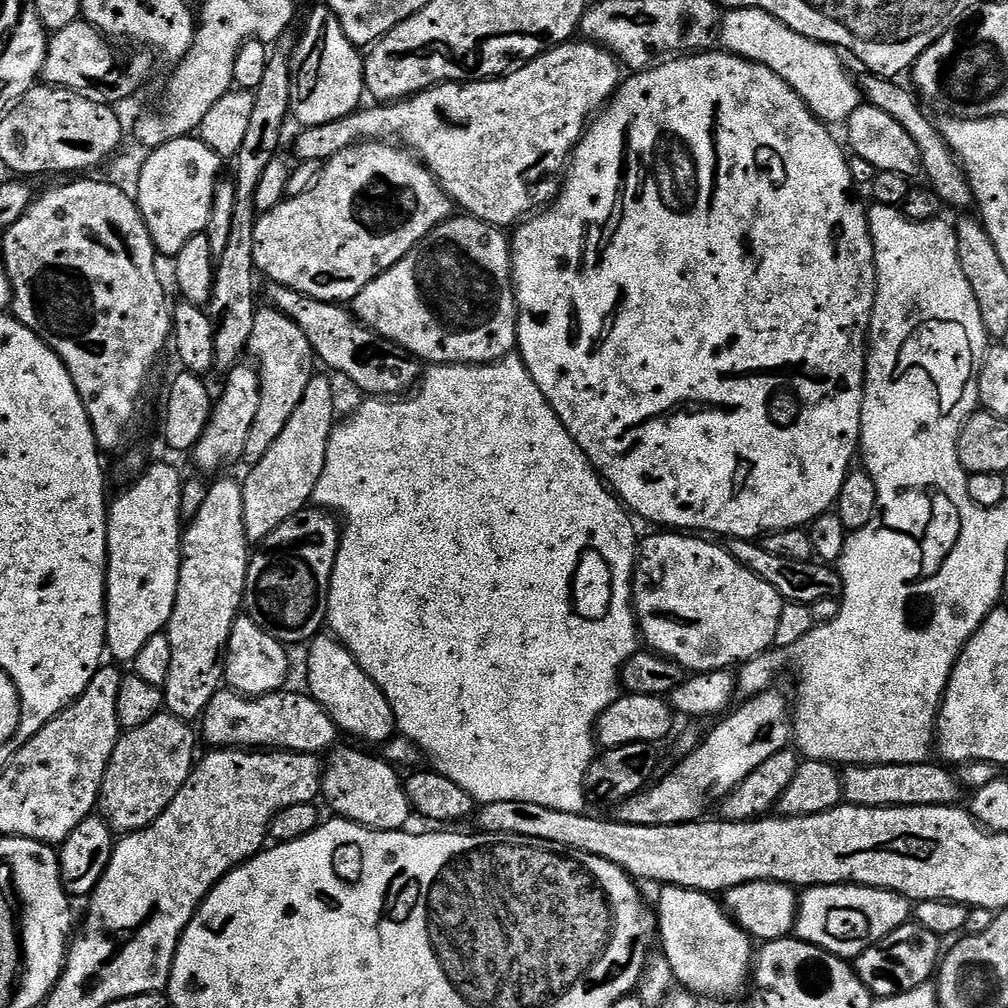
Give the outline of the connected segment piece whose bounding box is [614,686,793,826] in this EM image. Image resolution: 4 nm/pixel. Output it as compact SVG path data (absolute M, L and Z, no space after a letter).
M773 686L766 692L745 699L744 705L733 707L723 718L717 719L716 724L709 732L703 733L700 745L679 762L680 765L669 776L657 779L651 786L645 787L642 792L635 792L629 800L624 800L615 809L615 819L622 824L630 826L674 826L675 824L688 824L691 820L699 820L705 815L707 808L715 809L733 790L762 762L774 758L774 754L785 751L789 747L792 735L792 721L790 719L790 700L779 692L779 687Z

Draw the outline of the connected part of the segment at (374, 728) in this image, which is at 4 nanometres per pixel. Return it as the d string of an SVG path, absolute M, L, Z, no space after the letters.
M318 634L307 645L307 695L319 702L341 733L349 732L368 744L383 746L397 735L396 719L384 692L358 666L346 645L331 634Z

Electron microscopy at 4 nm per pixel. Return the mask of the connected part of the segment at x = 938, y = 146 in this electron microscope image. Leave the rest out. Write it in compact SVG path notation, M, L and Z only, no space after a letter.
M871 74L865 75L863 84L862 80L862 96L867 103L874 105L878 110L882 110L882 114L890 114L890 118L894 118L898 122L898 126L902 126L902 130L906 130L906 134L910 134L910 138L914 138L914 146L918 146L920 151L920 168L926 179L927 187L932 189L932 193L940 199L941 205L952 208L969 208L973 207L974 201L972 199L972 187L968 181L968 175L964 173L964 167L961 166L955 154L950 150L950 146L942 138L939 127L934 123L932 124L933 117L922 107L921 101L917 99L911 91L907 92L902 85L896 84L895 79L885 78L883 76L873 76Z

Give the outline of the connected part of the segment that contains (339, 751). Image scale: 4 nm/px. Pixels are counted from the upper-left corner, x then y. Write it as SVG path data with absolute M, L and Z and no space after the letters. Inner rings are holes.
M340 746L327 753L322 764L320 796L336 811L333 813L339 819L353 820L355 824L374 828L377 832L399 832L407 825L404 823L414 816L404 793L401 773L387 760L375 760L356 748Z

